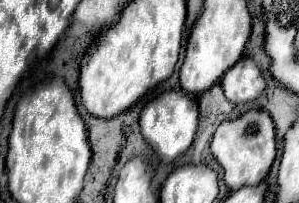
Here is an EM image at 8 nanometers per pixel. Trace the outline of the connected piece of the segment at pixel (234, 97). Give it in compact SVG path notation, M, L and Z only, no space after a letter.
M242 56L236 62L236 66L226 70L220 84L222 84L224 96L232 104L252 102L266 88L266 80L262 78L262 70L256 66L256 62L250 56Z

